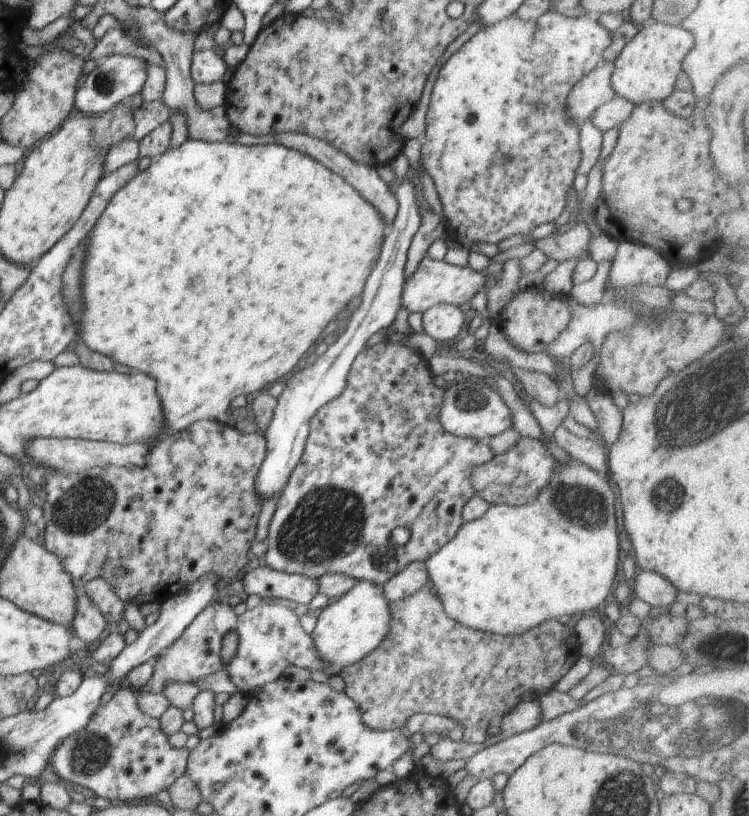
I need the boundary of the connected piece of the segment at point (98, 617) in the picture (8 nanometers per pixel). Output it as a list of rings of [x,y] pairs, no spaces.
[[[84,588],[77,590],[76,618],[74,618],[75,633],[90,651],[95,649],[101,642],[100,635],[106,628],[106,620],[102,617],[100,610],[94,606],[94,602],[85,594]]]

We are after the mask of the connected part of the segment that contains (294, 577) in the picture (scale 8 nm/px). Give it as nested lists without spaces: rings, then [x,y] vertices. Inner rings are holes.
[[[266,566],[248,572],[242,578],[243,596],[256,594],[262,600],[289,600],[294,605],[307,604],[319,594],[319,582],[297,573],[276,571]]]

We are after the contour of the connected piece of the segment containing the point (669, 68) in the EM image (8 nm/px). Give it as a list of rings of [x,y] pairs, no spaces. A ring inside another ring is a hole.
[[[649,21],[639,26],[639,32],[624,46],[614,62],[614,72],[610,80],[615,95],[634,105],[651,101],[661,103],[666,100],[676,87],[681,86],[677,82],[678,76],[684,71],[683,64],[692,46],[692,34],[680,25]]]

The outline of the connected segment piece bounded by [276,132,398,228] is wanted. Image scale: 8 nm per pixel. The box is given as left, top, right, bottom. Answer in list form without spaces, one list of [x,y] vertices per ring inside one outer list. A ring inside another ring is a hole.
[[[280,132],[280,134],[277,134],[276,136],[276,142],[278,142],[278,145],[286,146],[288,149],[293,149],[297,152],[309,155],[321,164],[324,164],[324,166],[330,171],[338,174],[338,176],[344,179],[345,182],[348,182],[348,184],[350,184],[362,196],[362,198],[364,198],[364,200],[368,200],[368,202],[374,206],[374,210],[378,210],[378,214],[382,216],[382,220],[384,220],[388,228],[392,226],[392,222],[394,222],[394,218],[396,218],[398,213],[398,202],[390,186],[380,179],[376,166],[356,162],[356,160],[353,160],[343,151],[334,149],[332,144],[308,136],[308,134],[302,134],[302,132]]]

